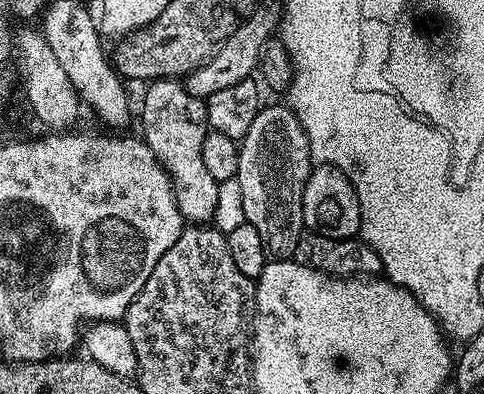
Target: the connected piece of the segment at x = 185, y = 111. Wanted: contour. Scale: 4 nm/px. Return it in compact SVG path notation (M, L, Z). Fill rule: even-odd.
M179 79L153 80L144 92L144 105L140 108L140 124L144 127L142 139L154 150L158 162L166 170L174 190L174 202L178 206L181 216L192 226L204 226L214 221L214 210L218 205L218 190L220 181L206 171L202 163L202 142L210 131L208 126L208 105L199 100L194 94L187 92Z

